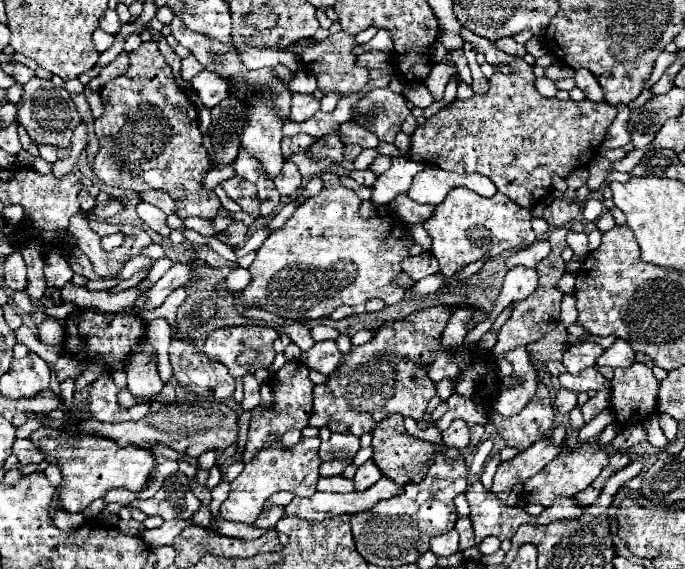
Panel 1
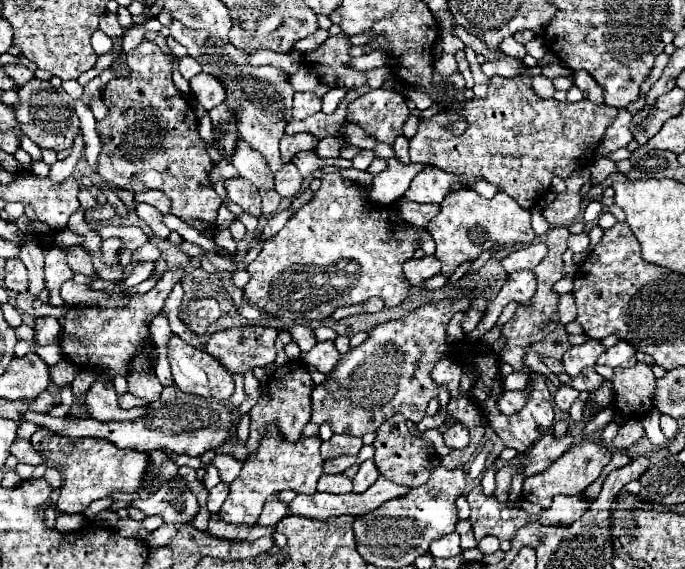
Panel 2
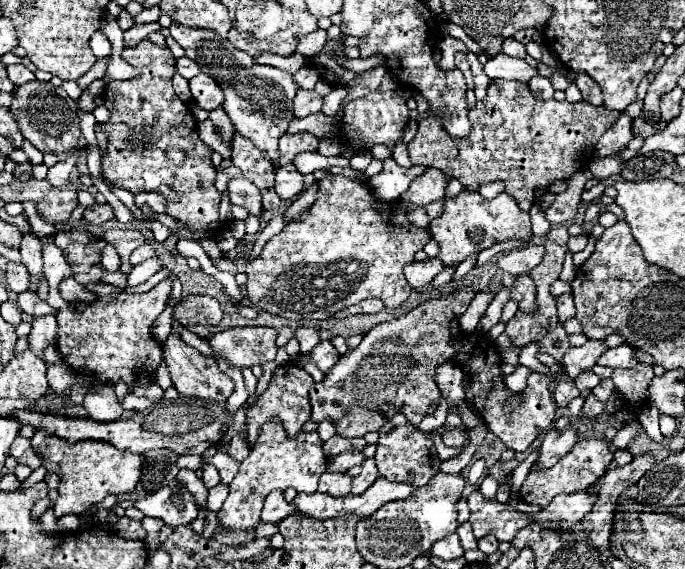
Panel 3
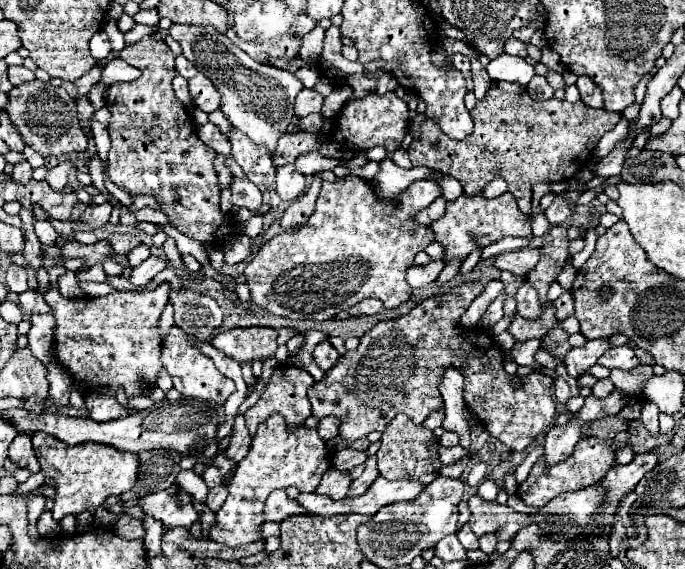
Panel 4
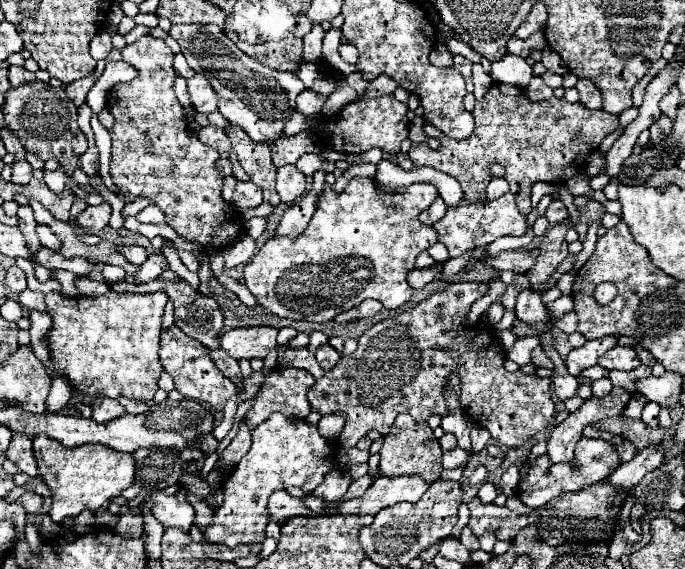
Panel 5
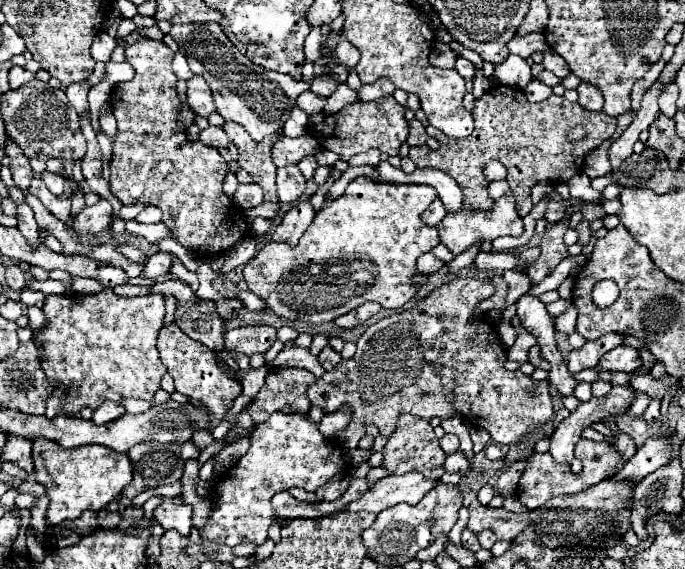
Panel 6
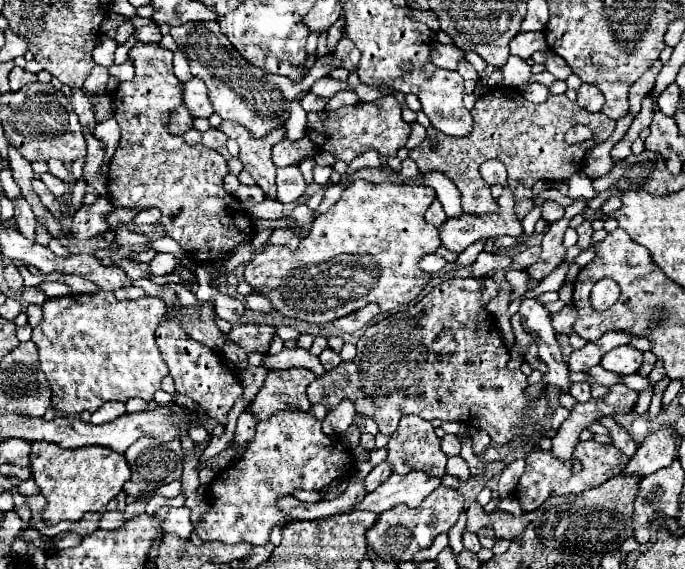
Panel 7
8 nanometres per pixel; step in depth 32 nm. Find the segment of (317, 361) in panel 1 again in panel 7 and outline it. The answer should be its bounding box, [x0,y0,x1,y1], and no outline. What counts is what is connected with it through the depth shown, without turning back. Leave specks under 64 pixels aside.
[320,348,342,370]

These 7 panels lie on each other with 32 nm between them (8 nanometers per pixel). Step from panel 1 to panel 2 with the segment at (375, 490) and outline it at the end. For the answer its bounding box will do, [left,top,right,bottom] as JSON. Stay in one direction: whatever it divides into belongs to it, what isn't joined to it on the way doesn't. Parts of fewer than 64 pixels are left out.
[290,476,408,520]

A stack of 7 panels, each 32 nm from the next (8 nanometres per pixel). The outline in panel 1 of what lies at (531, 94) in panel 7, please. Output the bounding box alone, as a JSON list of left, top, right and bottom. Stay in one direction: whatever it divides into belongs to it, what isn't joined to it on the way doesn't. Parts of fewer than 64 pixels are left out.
[534,76,556,98]

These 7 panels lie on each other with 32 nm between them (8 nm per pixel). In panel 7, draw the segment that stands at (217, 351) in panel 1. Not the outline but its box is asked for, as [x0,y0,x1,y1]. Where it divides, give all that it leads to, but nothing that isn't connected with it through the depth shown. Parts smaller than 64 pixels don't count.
[230,324,276,352]

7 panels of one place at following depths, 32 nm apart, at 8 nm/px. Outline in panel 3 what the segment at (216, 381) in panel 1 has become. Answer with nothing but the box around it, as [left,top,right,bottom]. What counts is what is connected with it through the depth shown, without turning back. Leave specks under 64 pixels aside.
[162,330,234,404]

